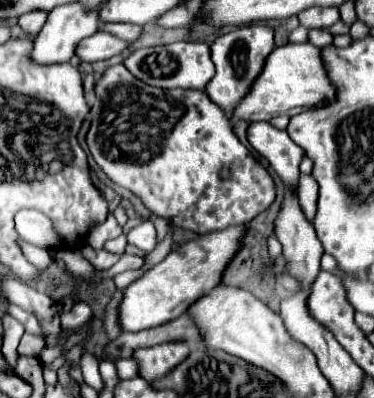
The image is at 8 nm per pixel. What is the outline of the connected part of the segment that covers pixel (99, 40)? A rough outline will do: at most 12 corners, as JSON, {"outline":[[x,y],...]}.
{"outline":[[97,32],[77,44],[83,62],[121,54],[129,42]]}

